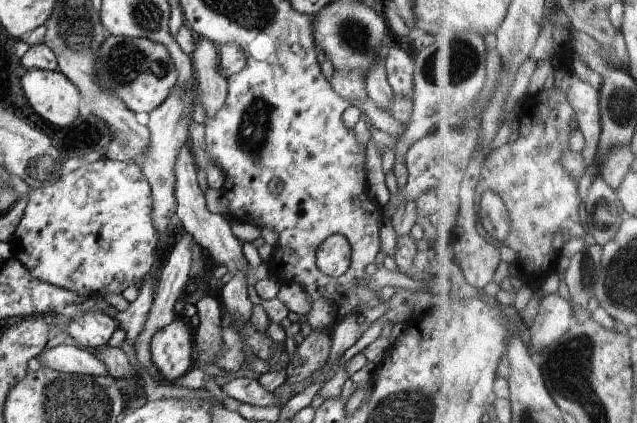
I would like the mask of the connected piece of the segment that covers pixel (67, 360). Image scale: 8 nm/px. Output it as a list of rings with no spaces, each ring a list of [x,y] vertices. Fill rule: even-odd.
[[[61,344],[44,349],[39,355],[41,366],[53,371],[108,375],[106,365],[90,350],[80,346]]]

